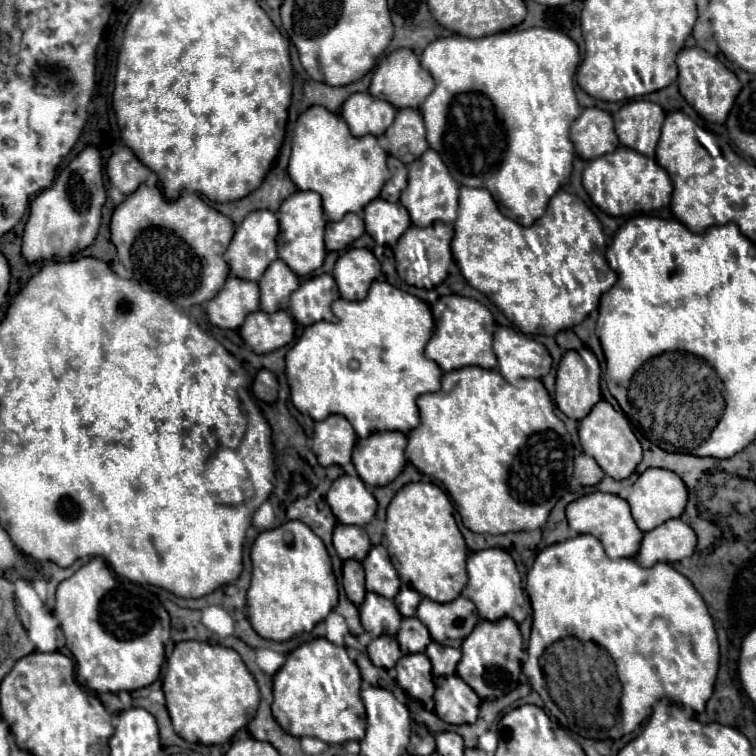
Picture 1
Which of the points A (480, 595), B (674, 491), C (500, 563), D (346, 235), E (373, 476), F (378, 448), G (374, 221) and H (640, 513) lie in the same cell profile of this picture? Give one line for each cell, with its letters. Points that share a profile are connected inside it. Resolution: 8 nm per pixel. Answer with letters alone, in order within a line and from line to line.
A C
B H
D
E F
G

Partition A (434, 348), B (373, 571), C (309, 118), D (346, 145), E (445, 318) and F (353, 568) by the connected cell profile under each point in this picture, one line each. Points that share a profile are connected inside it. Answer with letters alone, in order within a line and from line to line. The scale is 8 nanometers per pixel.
A E
B
C D
F

